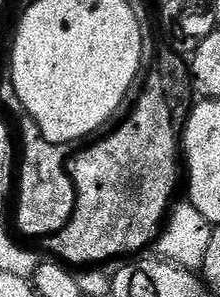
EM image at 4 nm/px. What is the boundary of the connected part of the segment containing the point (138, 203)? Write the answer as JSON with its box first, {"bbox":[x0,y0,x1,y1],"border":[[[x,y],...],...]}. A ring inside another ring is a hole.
{"bbox":[44,49,192,269],"border":[[[169,49],[163,50],[163,52],[164,52],[163,55],[160,56],[159,59],[156,60],[155,63],[151,65],[150,72],[148,72],[149,67],[148,67],[148,70],[145,72],[145,75],[147,74],[146,88],[143,89],[142,96],[140,96],[139,99],[135,101],[134,108],[132,108],[130,111],[130,116],[128,116],[127,119],[124,120],[123,123],[120,124],[119,127],[116,128],[115,131],[111,133],[111,135],[103,134],[101,136],[101,138],[103,137],[103,139],[100,140],[99,143],[91,142],[89,145],[86,145],[86,146],[91,145],[91,147],[84,148],[83,151],[80,152],[79,155],[75,157],[75,159],[73,156],[73,158],[69,160],[68,170],[70,172],[70,180],[74,182],[74,212],[72,213],[72,217],[68,221],[68,225],[64,225],[64,229],[60,229],[54,235],[47,235],[45,236],[45,239],[44,239],[44,243],[46,243],[47,249],[50,250],[52,254],[54,254],[51,256],[53,256],[55,260],[61,261],[63,264],[71,265],[70,263],[75,263],[75,265],[78,266],[78,269],[86,269],[86,268],[89,268],[91,265],[106,265],[102,263],[108,262],[109,259],[118,259],[121,257],[121,255],[130,255],[133,253],[133,251],[142,251],[145,249],[146,246],[149,245],[149,243],[151,246],[151,244],[153,244],[155,240],[157,240],[160,234],[160,228],[163,226],[164,220],[167,218],[168,212],[171,210],[172,200],[175,198],[175,196],[173,197],[174,190],[176,190],[178,187],[178,167],[180,171],[180,136],[183,134],[183,131],[184,131],[184,124],[186,121],[187,111],[188,111],[188,103],[186,107],[186,94],[188,93],[191,94],[191,91],[192,91],[192,80],[190,77],[190,69],[189,69],[187,60],[183,58],[183,56],[178,55],[174,51],[171,51]]]}

